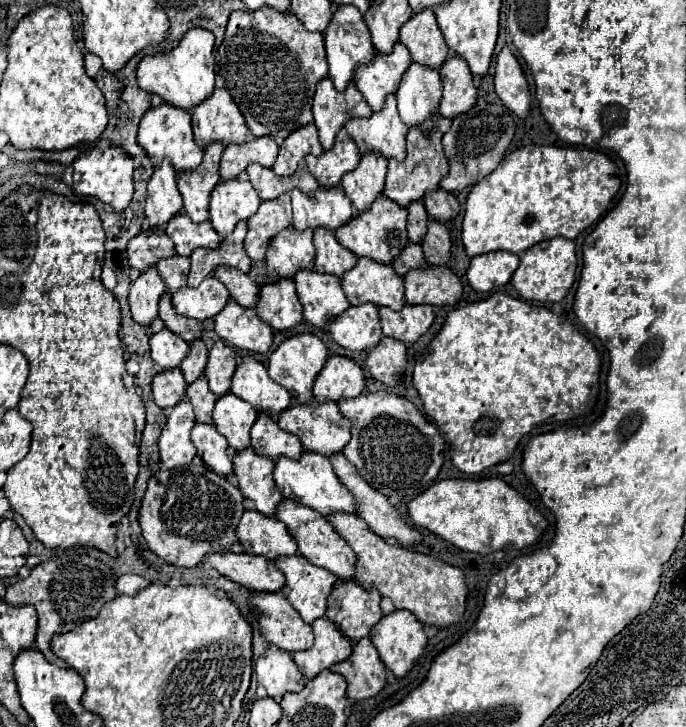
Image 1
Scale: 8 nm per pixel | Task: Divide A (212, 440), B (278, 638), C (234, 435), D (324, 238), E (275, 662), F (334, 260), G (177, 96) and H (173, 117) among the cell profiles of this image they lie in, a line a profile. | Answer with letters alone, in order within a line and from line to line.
A
B
C
D F
E
G
H

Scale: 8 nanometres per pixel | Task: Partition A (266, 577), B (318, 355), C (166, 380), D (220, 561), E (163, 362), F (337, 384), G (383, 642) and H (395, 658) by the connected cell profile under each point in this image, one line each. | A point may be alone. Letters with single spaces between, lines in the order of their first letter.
A D
B
C
E
F
G H

